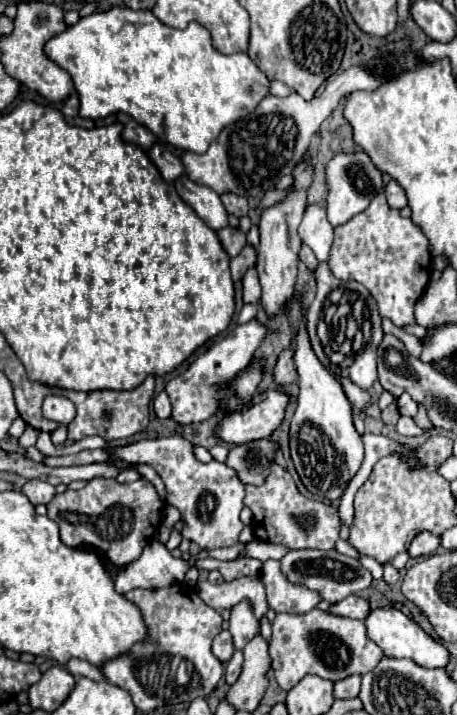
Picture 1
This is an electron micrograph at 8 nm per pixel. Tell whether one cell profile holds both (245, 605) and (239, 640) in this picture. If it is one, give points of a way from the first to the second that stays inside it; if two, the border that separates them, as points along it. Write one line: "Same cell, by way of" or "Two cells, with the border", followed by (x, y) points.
Same cell, by way of (236, 623)

